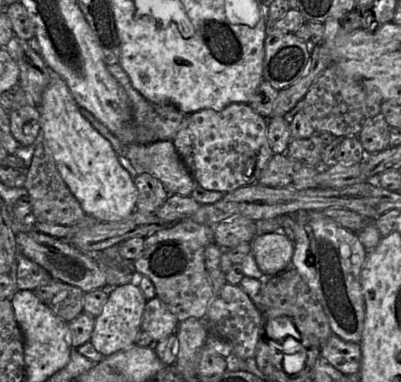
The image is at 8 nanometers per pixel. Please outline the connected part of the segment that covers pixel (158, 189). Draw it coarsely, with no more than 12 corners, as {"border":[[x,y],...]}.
{"border":[[148,173],[137,174],[136,210],[155,214],[169,192]]}

